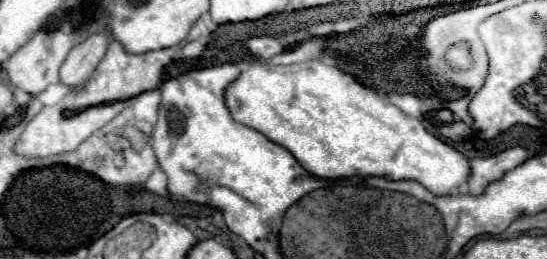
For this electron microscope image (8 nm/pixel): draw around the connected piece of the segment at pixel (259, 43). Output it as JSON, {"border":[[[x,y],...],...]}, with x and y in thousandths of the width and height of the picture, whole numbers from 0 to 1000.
{"border":[[[468,139],[468,147],[457,147],[450,162],[450,178],[475,232],[494,232],[497,216],[505,216],[505,208],[512,208],[519,193],[516,162],[508,147],[501,147],[501,139]]]}

